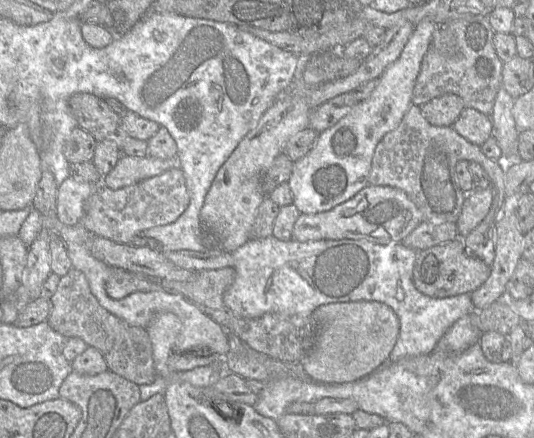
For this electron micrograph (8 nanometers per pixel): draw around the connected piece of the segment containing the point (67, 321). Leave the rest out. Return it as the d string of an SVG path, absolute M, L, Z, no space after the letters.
M72 268L60 277L56 292L51 297L52 310L46 320L50 327L67 338L78 337L103 355L108 370L137 384L149 385L156 379L152 344L145 328L133 326L102 307L92 294L81 271Z

